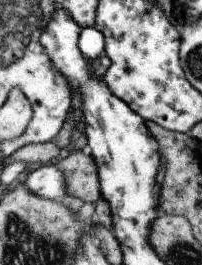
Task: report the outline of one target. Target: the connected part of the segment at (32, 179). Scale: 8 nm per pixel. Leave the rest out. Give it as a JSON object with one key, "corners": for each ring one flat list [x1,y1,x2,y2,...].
{"corners":[[48,163,38,170,22,176,22,182,29,192,41,196,41,198,57,201,60,196,67,194,67,182,63,172,56,163]]}

